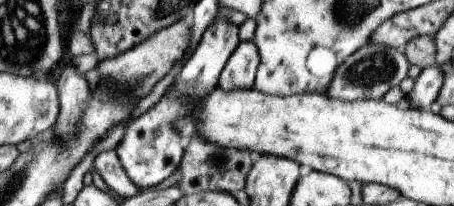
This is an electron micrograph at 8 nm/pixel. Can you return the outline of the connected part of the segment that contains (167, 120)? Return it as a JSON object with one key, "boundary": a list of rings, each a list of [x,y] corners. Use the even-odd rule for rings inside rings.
{"boundary":[[[216,17],[205,29],[195,51],[159,102],[147,113],[130,120],[125,137],[116,147],[116,152],[123,169],[141,190],[157,187],[179,169],[185,145],[176,130],[176,121],[192,111],[192,105],[208,96],[218,85],[227,60],[239,45],[238,27],[228,19]]]}

